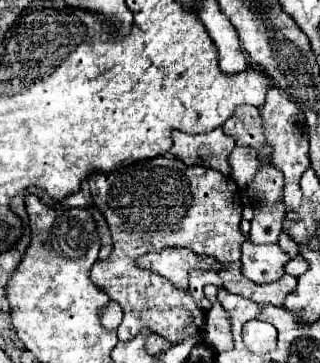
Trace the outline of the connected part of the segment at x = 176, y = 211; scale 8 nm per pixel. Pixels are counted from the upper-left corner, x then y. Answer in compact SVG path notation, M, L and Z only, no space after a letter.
M156 156L150 160L140 160L130 166L124 166L114 172L92 172L88 176L88 186L90 186L90 196L94 206L104 214L110 234L112 234L112 254L106 260L96 260L92 270L90 270L90 280L106 292L114 302L118 302L124 308L124 320L118 326L118 338L120 342L128 342L134 338L138 330L144 330L150 326L156 334L168 338L170 342L182 342L186 338L192 338L196 334L202 334L204 328L204 312L196 306L192 296L184 290L174 288L166 278L140 270L134 260L150 250L164 250L164 248L188 248L196 254L206 254L214 256L220 264L226 268L220 272L224 280L224 288L228 292L240 294L248 300L254 300L260 304L272 304L282 306L284 298L294 290L297 278L284 274L282 280L272 282L272 284L254 284L248 278L242 276L240 272L240 246L246 240L246 236L240 232L240 220L242 220L242 196L238 204L238 186L230 176L220 174L218 170L202 168L202 166L186 166L176 158L166 158L166 156Z

